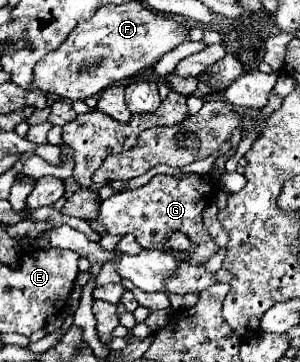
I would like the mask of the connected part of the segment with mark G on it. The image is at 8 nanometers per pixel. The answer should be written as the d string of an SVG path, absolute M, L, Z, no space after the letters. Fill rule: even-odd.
M191 173L183 179L175 179L171 175L157 175L145 187L121 191L101 201L97 221L107 229L109 235L131 233L137 239L137 243L145 249L171 251L173 257L179 261L189 261L191 265L199 265L199 263L203 265L213 253L219 251L219 245L211 241L201 221L201 213L211 203L211 199L215 199L215 189L199 174ZM175 231L189 237L191 249L187 253L179 253L167 245L169 233L175 233Z

